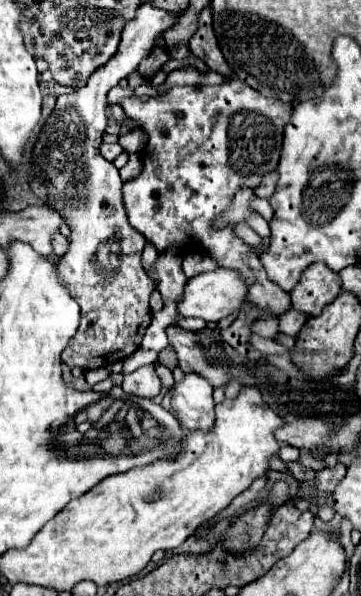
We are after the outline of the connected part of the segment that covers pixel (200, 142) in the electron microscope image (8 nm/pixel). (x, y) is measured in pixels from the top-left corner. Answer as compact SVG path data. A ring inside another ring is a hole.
M233 79L213 87L171 87L163 97L149 97L147 101L129 97L123 99L121 107L133 121L141 121L145 133L149 135L149 143L141 153L141 175L123 185L123 205L131 227L139 231L149 243L153 243L157 251L163 251L171 245L179 245L183 253L203 247L221 263L221 267L233 269L243 277L247 283L247 303L253 303L259 309L267 309L273 317L281 317L283 313L291 311L293 307L289 293L267 279L259 257L233 233L233 227L219 231L211 227L213 219L231 205L239 187L255 189L261 183L261 177L277 167L283 129L291 117L291 105L267 99L249 85L243 85L239 79Z

